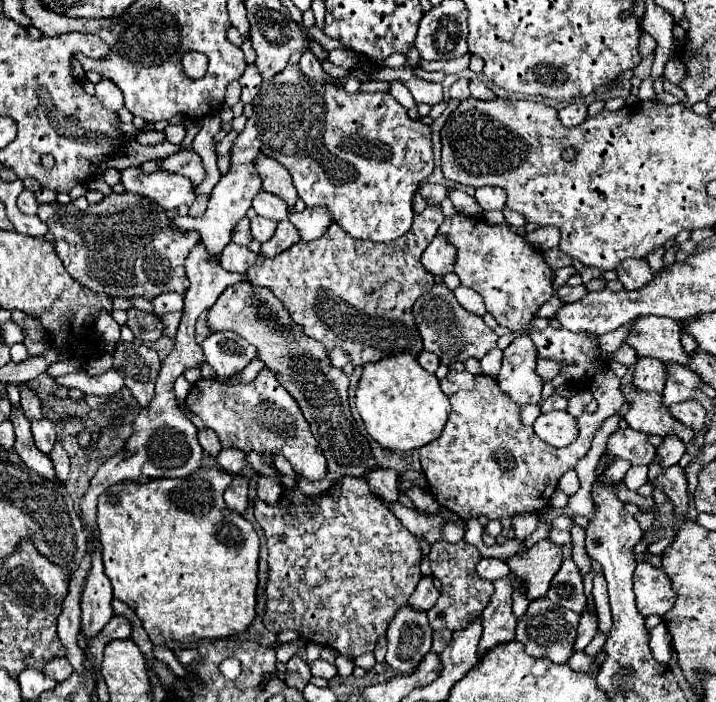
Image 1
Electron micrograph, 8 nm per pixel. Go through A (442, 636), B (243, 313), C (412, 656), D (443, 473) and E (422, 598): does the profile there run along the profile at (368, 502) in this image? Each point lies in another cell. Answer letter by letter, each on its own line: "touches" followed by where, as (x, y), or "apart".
A: apart
B: touches (350, 475)
C: touches (393, 617)
D: apart
E: touches (414, 590)

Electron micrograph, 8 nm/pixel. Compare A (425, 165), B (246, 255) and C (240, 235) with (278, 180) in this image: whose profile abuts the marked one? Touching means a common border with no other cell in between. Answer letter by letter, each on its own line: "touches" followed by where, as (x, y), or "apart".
A: touches (277, 162)
B: apart
C: apart

